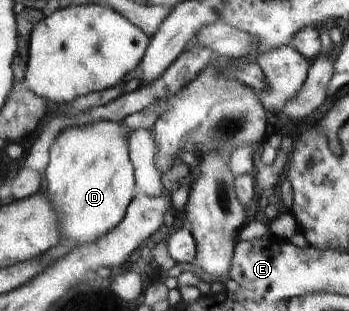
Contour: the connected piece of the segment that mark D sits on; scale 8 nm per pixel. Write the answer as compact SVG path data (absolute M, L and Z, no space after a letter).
M100 120L89 125L74 125L59 131L56 140L50 146L50 164L46 168L46 192L53 207L61 218L61 229L63 230L60 242L69 242L72 248L78 248L82 244L96 242L108 230L116 228L127 207L132 202L132 193L137 185L134 168L128 156L128 138L132 134L123 122Z

